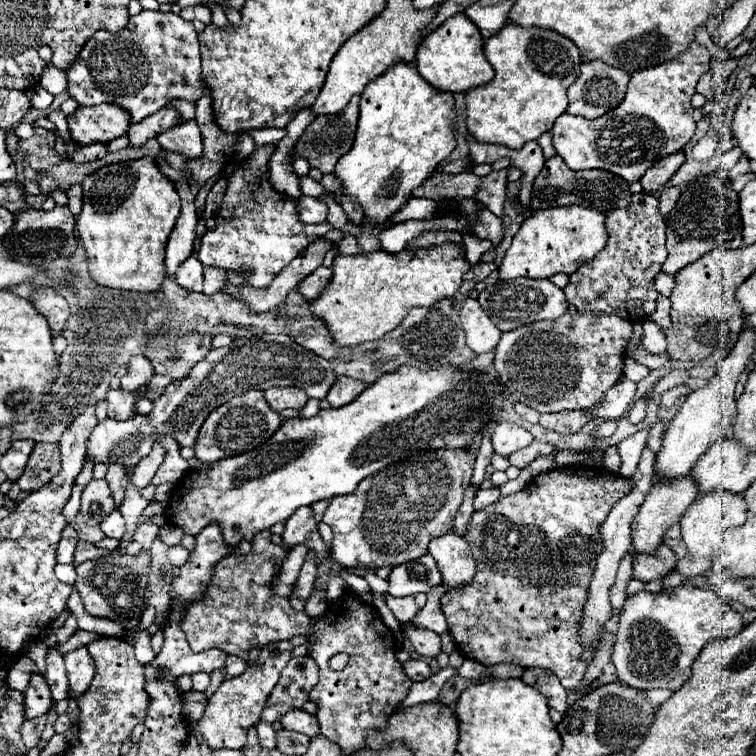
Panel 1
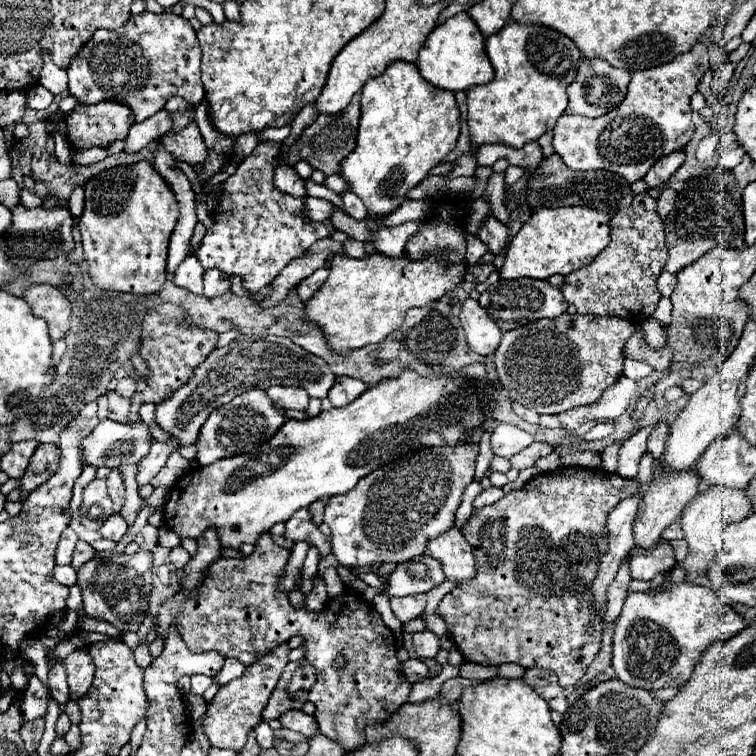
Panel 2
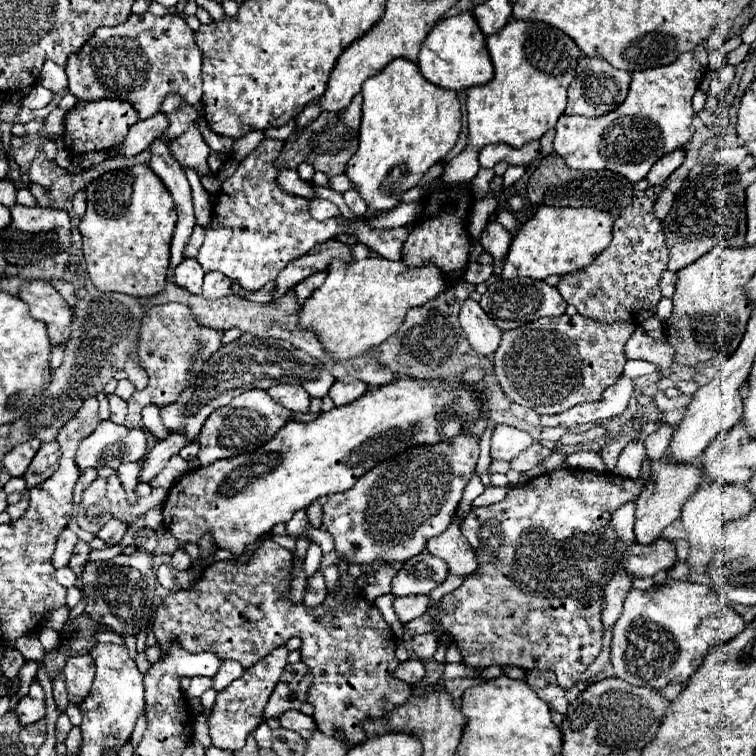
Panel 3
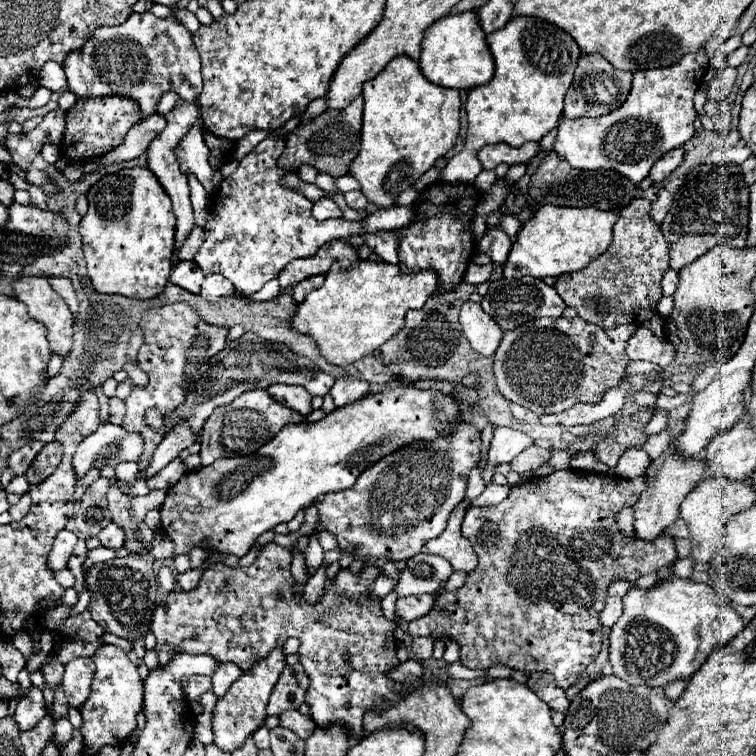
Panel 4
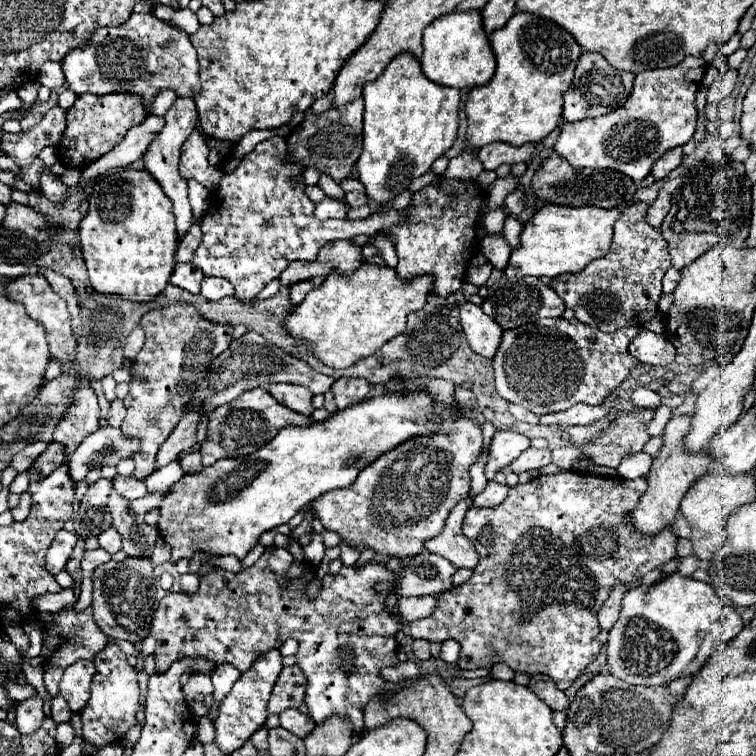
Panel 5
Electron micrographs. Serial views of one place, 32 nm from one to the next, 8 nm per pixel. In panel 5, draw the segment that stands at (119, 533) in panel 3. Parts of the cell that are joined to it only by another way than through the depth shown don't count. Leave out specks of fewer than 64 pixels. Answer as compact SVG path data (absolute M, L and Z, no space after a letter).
M110 526L110 528L104 530L104 532L100 532L98 540L100 540L100 548L104 548L104 550L108 550L108 552L112 552L112 554L122 548L122 536L118 534L118 530L116 530L114 526Z

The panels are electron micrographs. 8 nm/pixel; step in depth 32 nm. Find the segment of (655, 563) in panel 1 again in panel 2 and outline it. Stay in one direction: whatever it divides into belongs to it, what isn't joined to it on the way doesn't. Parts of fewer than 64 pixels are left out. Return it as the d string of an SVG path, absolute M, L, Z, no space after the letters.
M664 540L654 550L642 550L634 546L627 560L632 578L644 581L650 581L658 574L666 574L676 566L672 546Z

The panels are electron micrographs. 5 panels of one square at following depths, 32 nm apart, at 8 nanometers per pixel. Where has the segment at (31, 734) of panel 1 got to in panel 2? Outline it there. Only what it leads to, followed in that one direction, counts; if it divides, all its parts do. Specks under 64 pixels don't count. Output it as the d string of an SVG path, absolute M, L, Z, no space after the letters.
M36 718L36 720L30 720L30 722L22 724L20 734L22 734L22 740L24 740L28 752L34 752L38 748L42 732L44 732L44 718Z

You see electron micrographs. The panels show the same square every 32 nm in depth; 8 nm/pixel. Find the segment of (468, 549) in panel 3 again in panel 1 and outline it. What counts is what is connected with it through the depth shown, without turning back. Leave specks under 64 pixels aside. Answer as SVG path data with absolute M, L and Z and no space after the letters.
M454 532L432 540L428 544L428 552L436 560L440 574L444 574L442 586L454 590L466 586L474 578L476 564L470 546L464 538L456 536Z

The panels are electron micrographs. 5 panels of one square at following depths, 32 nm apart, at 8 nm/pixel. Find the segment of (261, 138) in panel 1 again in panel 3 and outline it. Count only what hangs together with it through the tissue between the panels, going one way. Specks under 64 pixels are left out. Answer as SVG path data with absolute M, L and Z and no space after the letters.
M290 120L288 124L284 124L284 126L280 126L280 128L268 128L268 130L264 130L264 138L274 138L274 140L286 140L290 134L294 132L294 120Z

